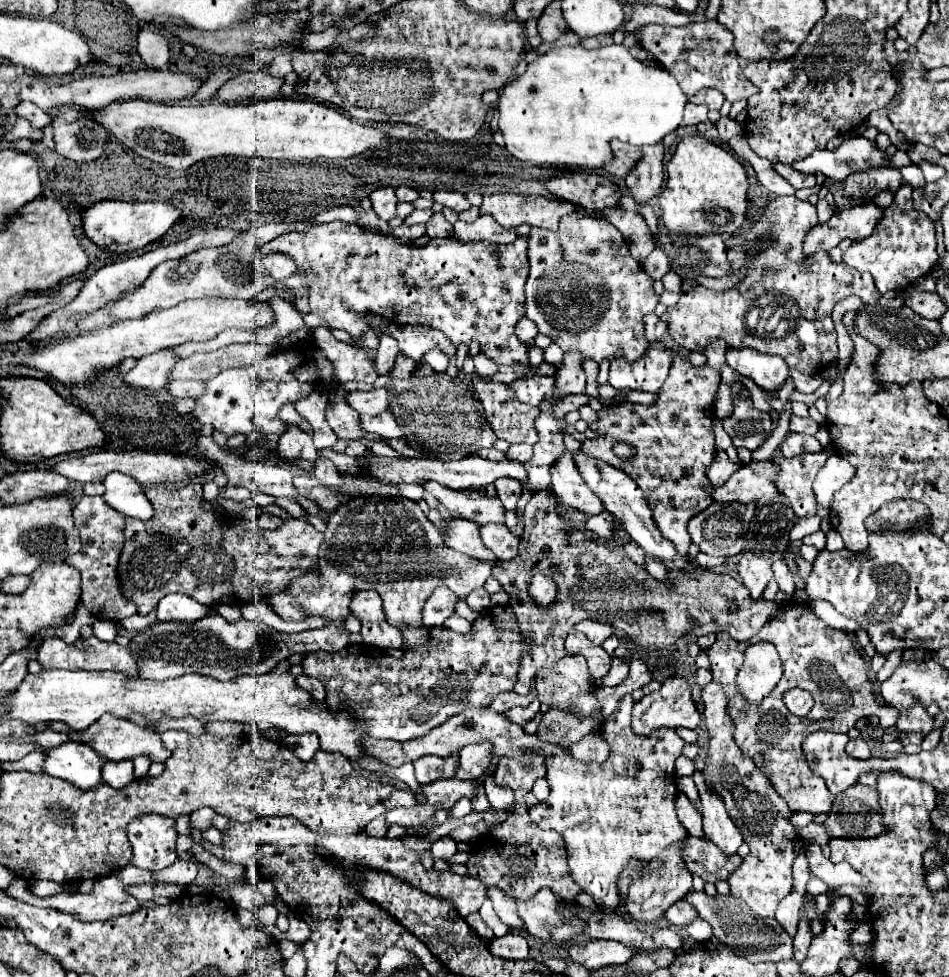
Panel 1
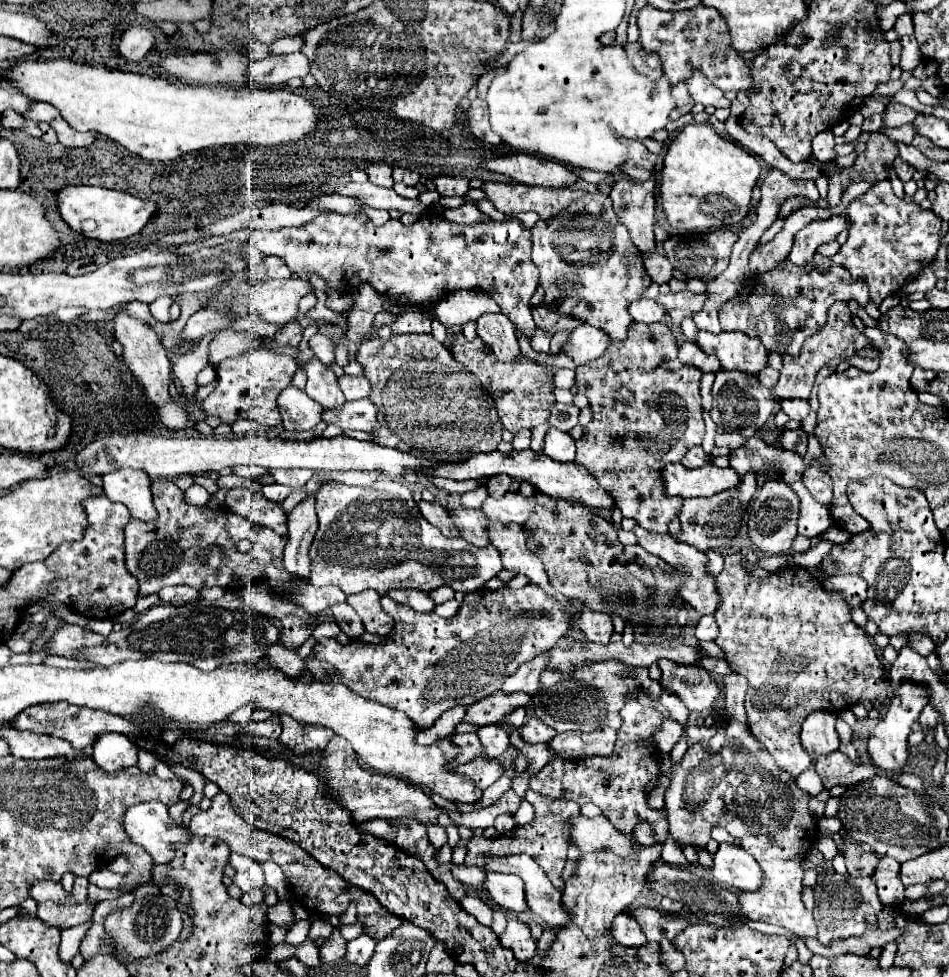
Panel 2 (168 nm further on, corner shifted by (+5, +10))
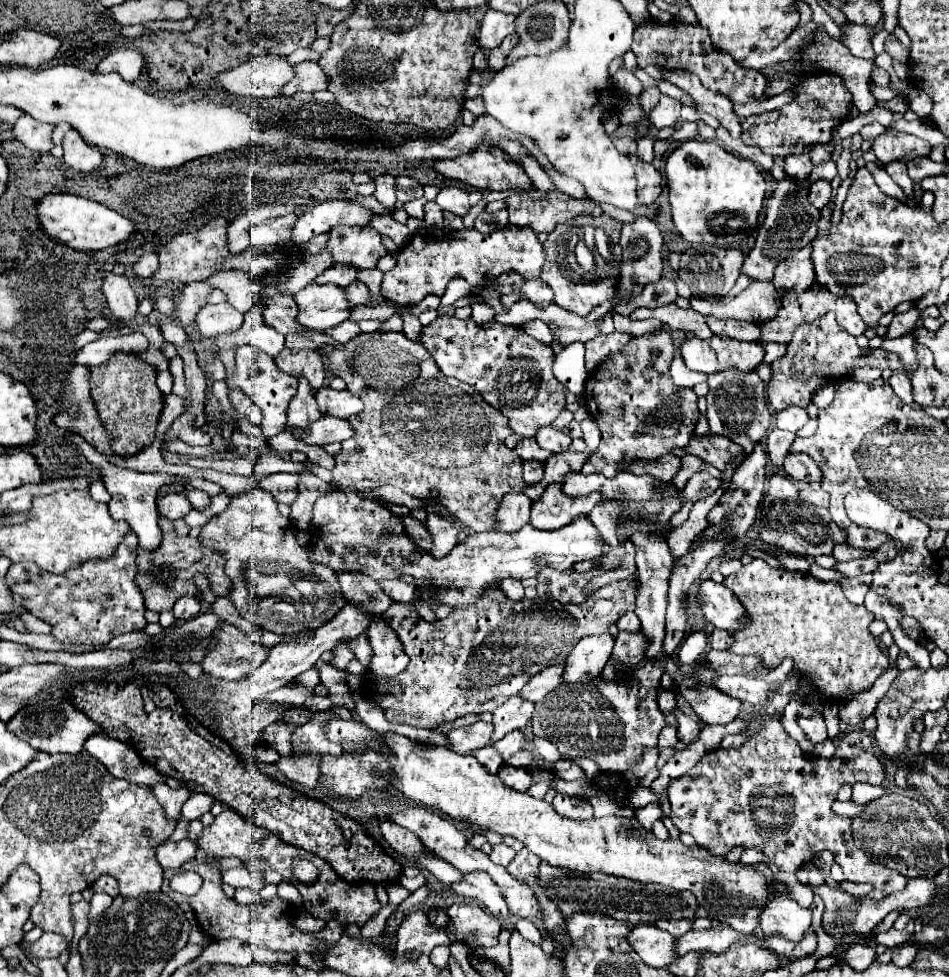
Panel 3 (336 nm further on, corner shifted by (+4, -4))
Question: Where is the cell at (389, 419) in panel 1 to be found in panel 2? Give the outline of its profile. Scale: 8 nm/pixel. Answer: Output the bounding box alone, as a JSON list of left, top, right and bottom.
[323,398,377,432]

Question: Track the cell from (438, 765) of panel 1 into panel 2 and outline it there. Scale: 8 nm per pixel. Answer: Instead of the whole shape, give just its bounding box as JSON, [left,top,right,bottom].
[455,732,483,764]

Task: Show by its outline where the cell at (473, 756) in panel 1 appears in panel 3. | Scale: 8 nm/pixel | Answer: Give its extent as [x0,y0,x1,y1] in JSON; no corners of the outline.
[492,730,524,762]

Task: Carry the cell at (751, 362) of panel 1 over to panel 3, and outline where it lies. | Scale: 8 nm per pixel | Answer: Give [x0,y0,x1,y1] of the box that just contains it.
[682,338,764,374]

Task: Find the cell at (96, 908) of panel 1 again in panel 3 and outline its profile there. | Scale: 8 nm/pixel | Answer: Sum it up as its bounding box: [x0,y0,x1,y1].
[32,932,68,958]

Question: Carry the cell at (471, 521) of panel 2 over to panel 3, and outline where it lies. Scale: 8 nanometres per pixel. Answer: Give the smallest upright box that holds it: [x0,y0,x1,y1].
[426,512,458,556]

